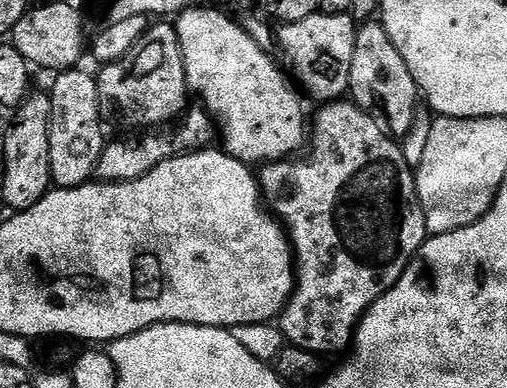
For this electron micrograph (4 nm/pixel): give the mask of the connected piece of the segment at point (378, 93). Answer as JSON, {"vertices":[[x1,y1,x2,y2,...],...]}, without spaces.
{"vertices":[[372,23,361,24,356,30,354,63,350,63,350,97,359,109,375,117,393,137,403,139,411,133,418,116,416,80,410,75,410,67,406,67,406,59,398,55,398,47,394,47,390,35,386,35,383,24,368,24]]}

